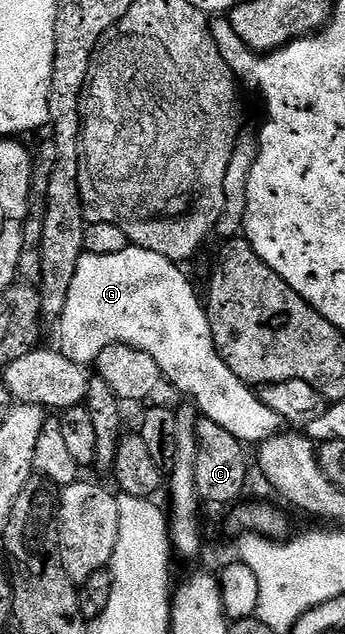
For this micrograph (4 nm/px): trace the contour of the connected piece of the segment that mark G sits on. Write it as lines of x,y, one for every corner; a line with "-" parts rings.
134,246
117,254
84,252
77,262
77,274
73,274
73,286
69,286
69,302
65,302
65,310
57,321
58,347
63,355
84,366
94,365
105,346
124,344
145,350
145,354
157,362
164,381
168,385
171,383
181,395
188,396
192,400
188,401
194,405
202,419
217,422
217,426
229,430
233,438
242,440
247,446
258,446
278,436
285,428
282,418
269,410
269,406
265,406
262,395
257,394
252,385
237,378
237,374
225,366
215,345
204,301
200,293
199,296
195,293
194,286
179,268
182,267
176,261
161,254
153,254
153,250

